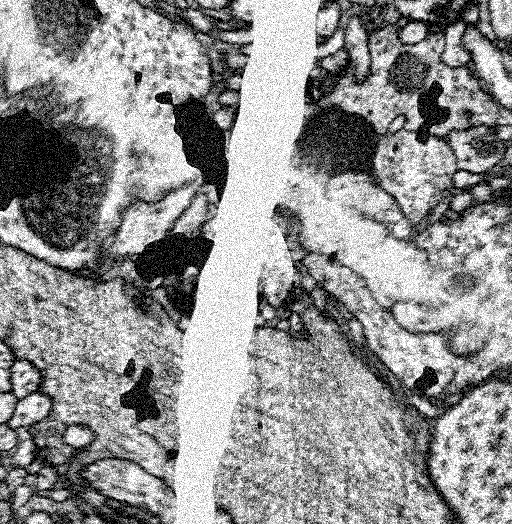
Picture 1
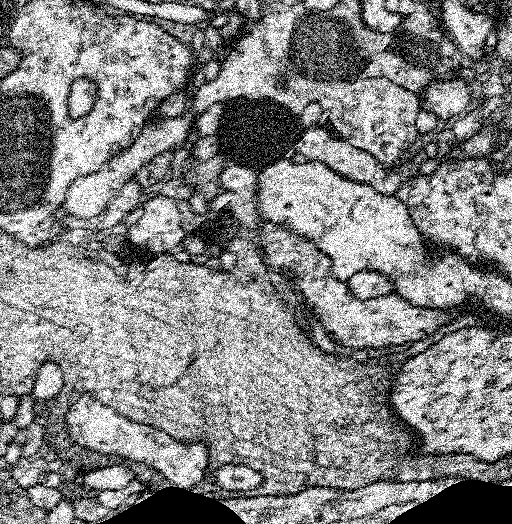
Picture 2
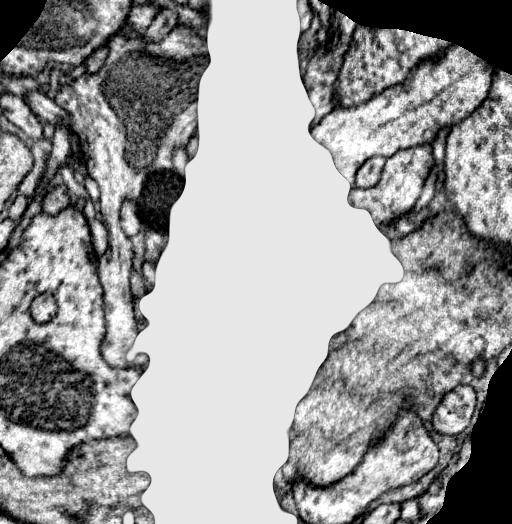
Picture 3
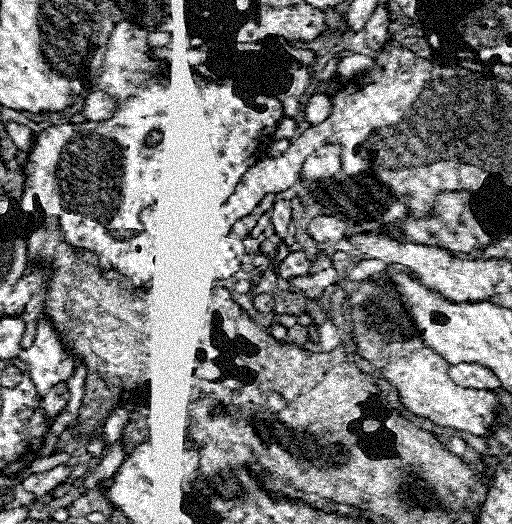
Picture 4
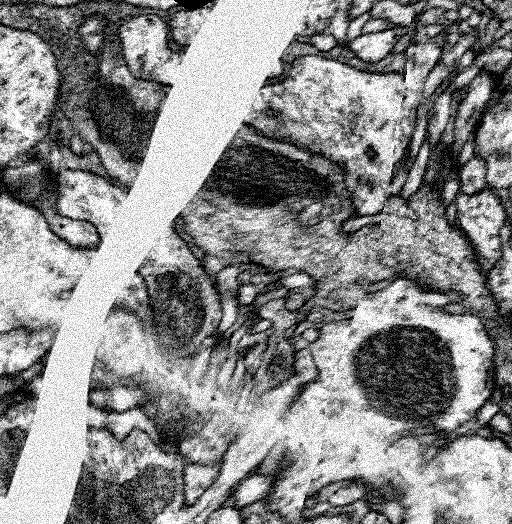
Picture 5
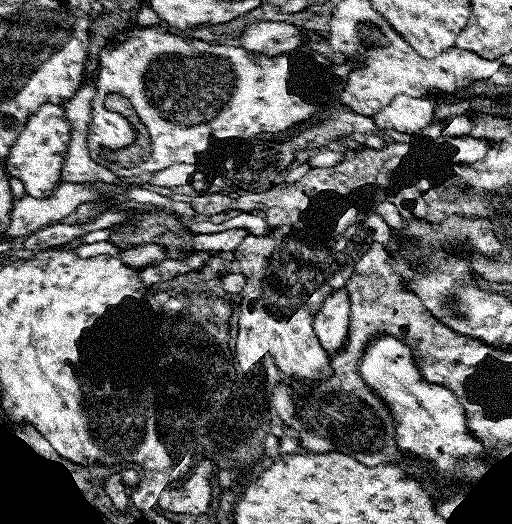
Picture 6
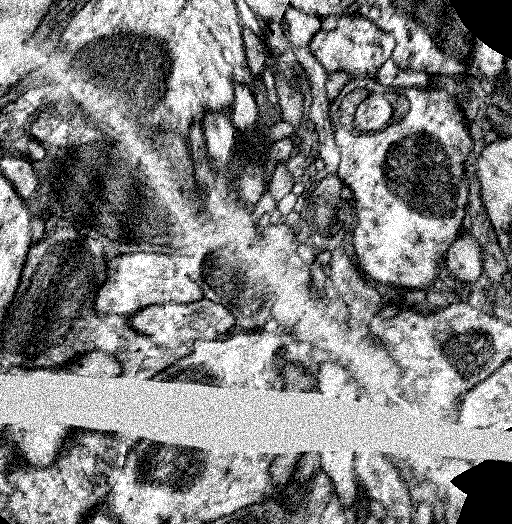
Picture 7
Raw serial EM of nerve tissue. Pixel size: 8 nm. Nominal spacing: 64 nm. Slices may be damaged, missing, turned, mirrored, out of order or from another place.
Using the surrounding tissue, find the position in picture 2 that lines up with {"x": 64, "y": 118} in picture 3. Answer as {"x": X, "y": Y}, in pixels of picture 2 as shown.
{"x": 250, "y": 4}

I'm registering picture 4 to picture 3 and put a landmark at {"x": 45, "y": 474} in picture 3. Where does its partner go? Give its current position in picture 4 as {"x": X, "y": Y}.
{"x": 66, "y": 236}

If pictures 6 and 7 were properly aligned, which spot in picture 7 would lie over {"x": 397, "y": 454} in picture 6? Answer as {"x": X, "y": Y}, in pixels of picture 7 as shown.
{"x": 0, "y": 358}

